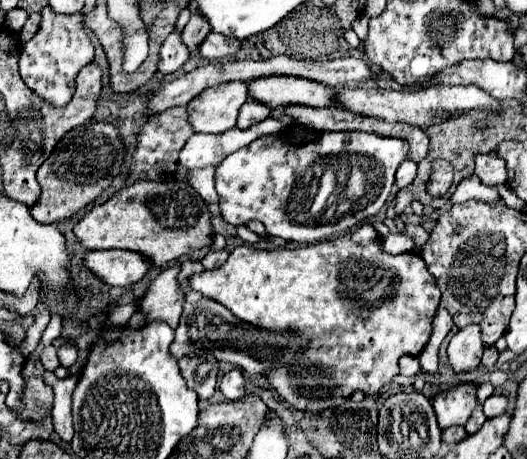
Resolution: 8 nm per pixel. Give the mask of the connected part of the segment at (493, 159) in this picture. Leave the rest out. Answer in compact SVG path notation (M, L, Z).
M478 155L476 157L476 171L474 175L484 183L484 185L506 185L506 165L504 161L494 155Z

